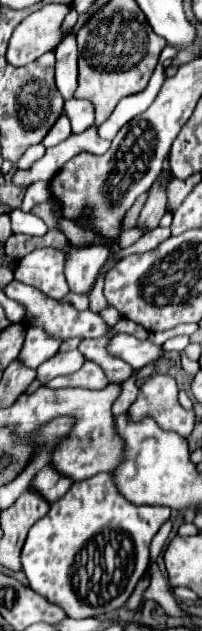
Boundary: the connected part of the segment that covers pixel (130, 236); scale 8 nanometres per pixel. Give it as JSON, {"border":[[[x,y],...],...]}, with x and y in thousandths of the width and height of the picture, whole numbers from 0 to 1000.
{"border":[[[693,361],[619,365],[594,372],[589,390],[614,395],[663,387],[723,366]]]}

